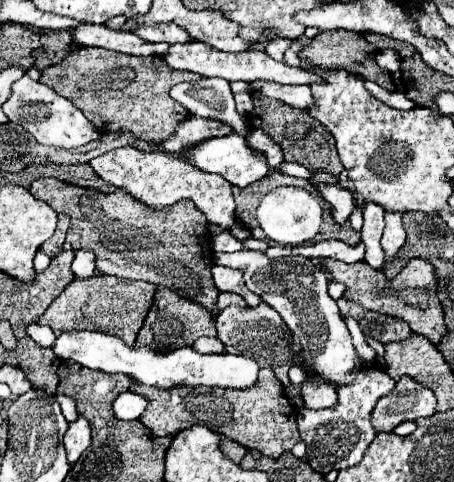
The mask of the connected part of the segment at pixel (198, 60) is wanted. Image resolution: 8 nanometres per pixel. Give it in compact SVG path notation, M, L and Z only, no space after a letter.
M201 42L173 44L173 46L169 46L169 50L165 52L163 58L171 70L187 70L187 72L195 72L201 76L219 76L219 78L225 78L229 82L233 82L233 80L243 80L243 82L269 80L269 82L277 82L277 84L313 84L313 80L321 80L319 76L315 76L303 68L293 68L293 66L287 66L285 62L277 62L259 50L245 50L241 54L227 54L227 52L221 52L205 42L203 44Z

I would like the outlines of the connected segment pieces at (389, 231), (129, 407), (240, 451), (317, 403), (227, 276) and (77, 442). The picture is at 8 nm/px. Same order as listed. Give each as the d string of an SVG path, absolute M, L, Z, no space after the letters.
M387 212L385 222L387 226L381 238L381 248L385 250L385 262L391 262L405 242L405 228L403 228L399 212Z
M133 392L119 394L113 402L113 412L115 412L115 418L119 420L137 420L145 408L147 408L145 398Z
M221 436L221 450L223 450L235 464L239 464L239 462L243 460L243 456L247 454L247 448L245 448L245 446L241 446L241 444L225 438L225 436Z
M309 380L301 386L301 400L305 408L321 410L337 404L337 392L331 384L319 384L317 380Z
M213 266L211 268L213 272L213 280L215 280L215 286L223 292L233 292L233 294L239 294L249 306L257 306L261 302L261 298L257 294L253 294L243 278L241 278L241 272L233 270L233 268L221 268L221 266Z
M83 416L77 422L71 422L63 442L65 442L65 452L67 452L67 462L69 464L75 464L79 460L79 456L91 444L91 428L89 428L89 422Z

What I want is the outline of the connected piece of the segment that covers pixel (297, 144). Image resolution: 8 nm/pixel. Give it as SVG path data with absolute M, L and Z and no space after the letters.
M251 94L253 98L253 110L247 114L247 122L251 130L261 128L273 142L277 142L285 154L287 162L297 162L301 166L305 166L309 172L327 172L327 174L341 174L343 172L343 164L337 156L335 144L333 144L333 136L329 136L329 132L325 132L325 128L321 128L321 124L317 124L317 120L313 120L305 110L287 106L279 100L267 98L259 94Z

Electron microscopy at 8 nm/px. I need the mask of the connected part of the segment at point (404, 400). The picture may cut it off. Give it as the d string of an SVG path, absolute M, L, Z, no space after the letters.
M403 376L395 388L383 396L373 412L371 412L371 424L375 432L393 432L395 426L407 420L419 420L423 416L435 414L435 396L429 392L429 388L419 388L415 380L409 380Z

